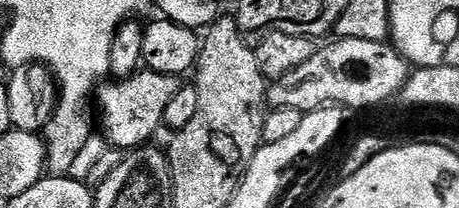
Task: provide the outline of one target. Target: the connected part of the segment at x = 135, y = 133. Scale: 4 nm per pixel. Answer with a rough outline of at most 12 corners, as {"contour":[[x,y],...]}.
{"contour":[[150,71],[100,84],[99,113],[122,151],[161,129],[179,77]]}

